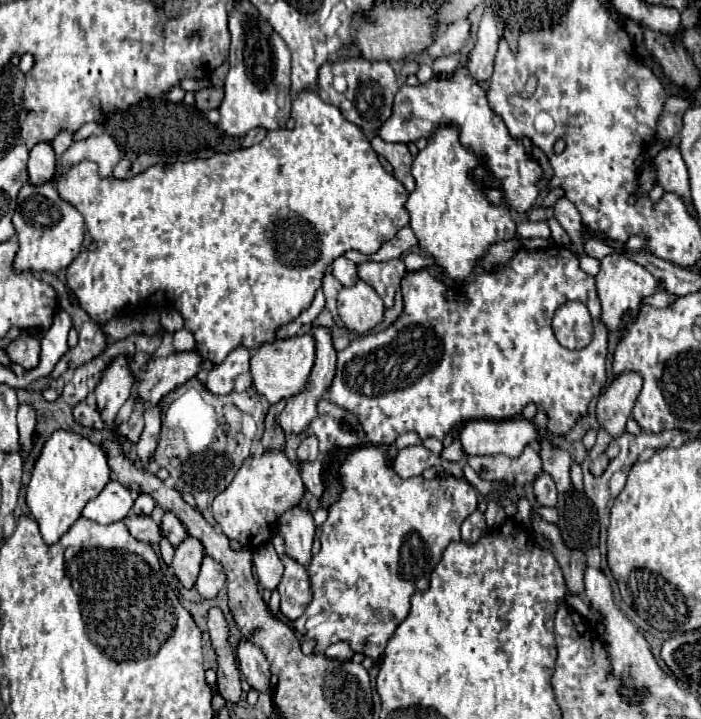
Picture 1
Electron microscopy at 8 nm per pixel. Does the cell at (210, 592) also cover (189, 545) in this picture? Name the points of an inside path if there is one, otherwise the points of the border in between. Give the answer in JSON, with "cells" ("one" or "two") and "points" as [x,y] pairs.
{"cells":"two","points":[[194,587],[196,576],[199,574],[202,560],[205,558],[206,554]]}

